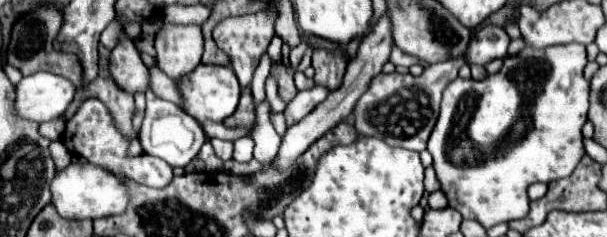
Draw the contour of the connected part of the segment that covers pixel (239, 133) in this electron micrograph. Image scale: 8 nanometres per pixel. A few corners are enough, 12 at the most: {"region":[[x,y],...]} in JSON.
{"region":[[204,122],[208,138],[232,142],[250,134],[246,126],[228,128],[222,122]]}

